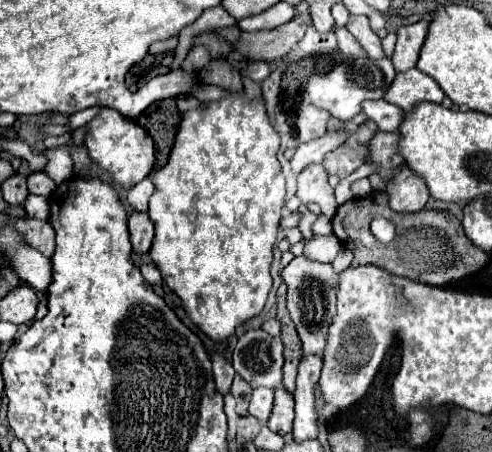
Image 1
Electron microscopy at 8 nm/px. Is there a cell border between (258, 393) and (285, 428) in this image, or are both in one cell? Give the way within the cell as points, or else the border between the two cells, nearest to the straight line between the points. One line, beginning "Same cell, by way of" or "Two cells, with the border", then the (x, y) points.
Two cells, with the border (266, 424), (269, 421), (274, 406), (275, 389)

